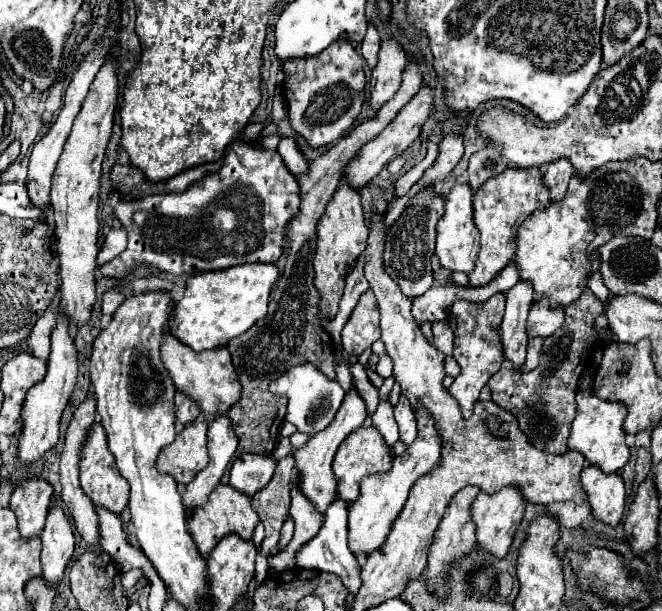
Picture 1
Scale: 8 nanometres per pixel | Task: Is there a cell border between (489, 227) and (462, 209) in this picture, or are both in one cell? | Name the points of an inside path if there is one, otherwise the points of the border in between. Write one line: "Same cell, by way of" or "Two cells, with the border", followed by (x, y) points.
Two cells, with the border (468, 275), (475, 268), (475, 263), (481, 248), (480, 231), (478, 230), (476, 223), (474, 222), (473, 191)

